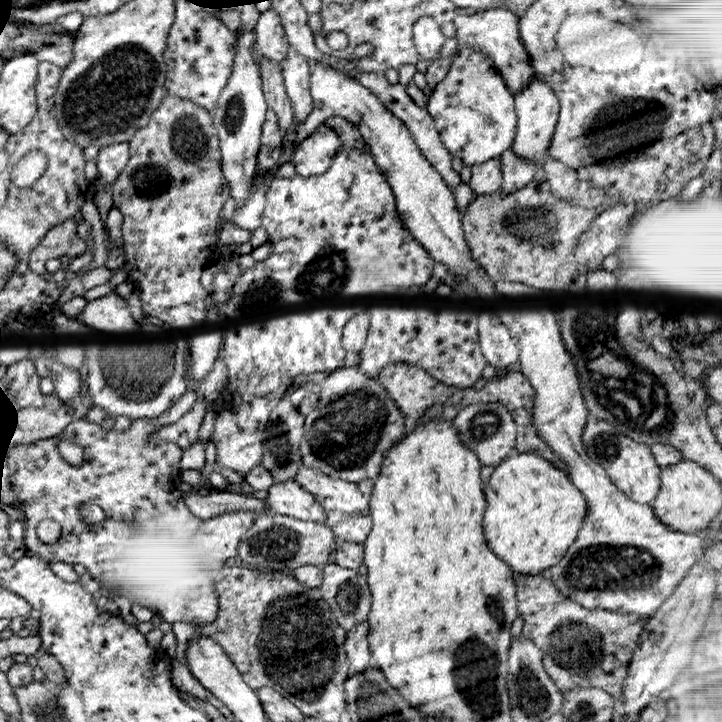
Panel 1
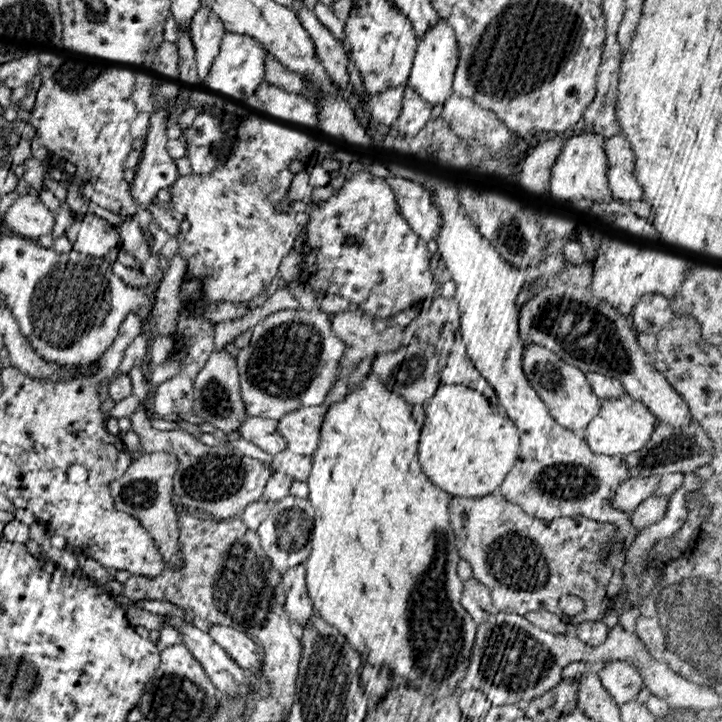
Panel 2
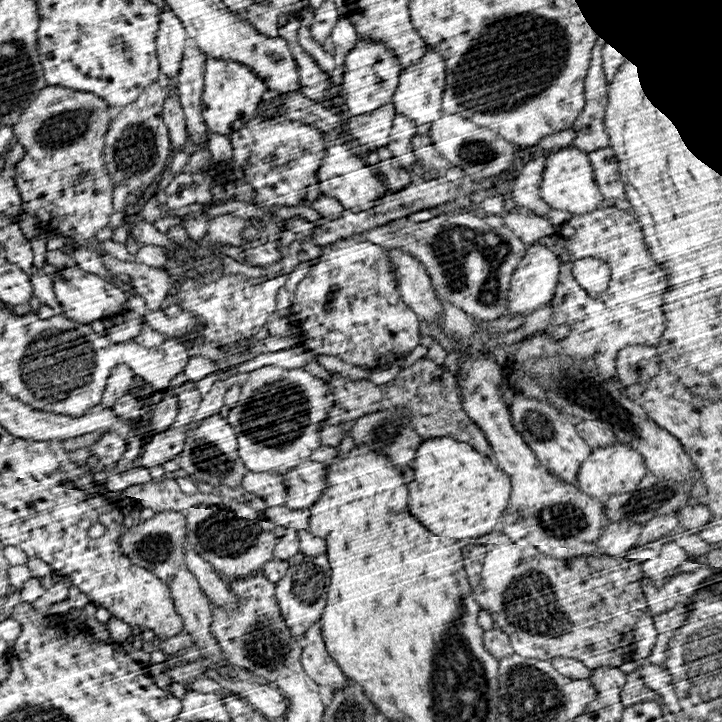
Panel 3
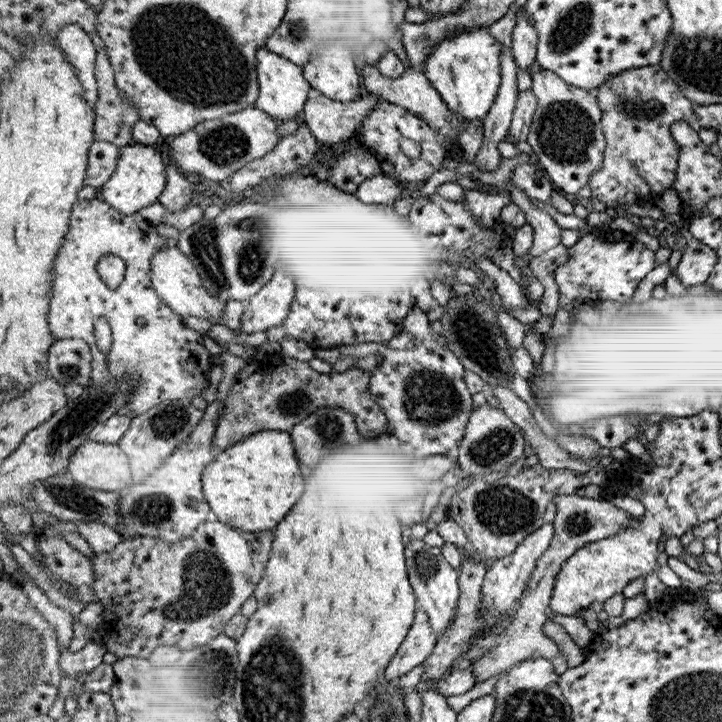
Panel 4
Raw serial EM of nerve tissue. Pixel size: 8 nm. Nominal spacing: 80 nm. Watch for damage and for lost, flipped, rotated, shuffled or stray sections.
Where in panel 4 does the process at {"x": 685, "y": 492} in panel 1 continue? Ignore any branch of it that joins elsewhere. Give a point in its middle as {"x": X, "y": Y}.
{"x": 102, "y": 466}

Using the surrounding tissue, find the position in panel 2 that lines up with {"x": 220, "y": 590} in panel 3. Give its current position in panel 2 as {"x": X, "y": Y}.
{"x": 199, "y": 537}

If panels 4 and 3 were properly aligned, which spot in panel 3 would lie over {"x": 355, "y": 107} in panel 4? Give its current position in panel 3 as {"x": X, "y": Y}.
{"x": 341, "y": 122}

